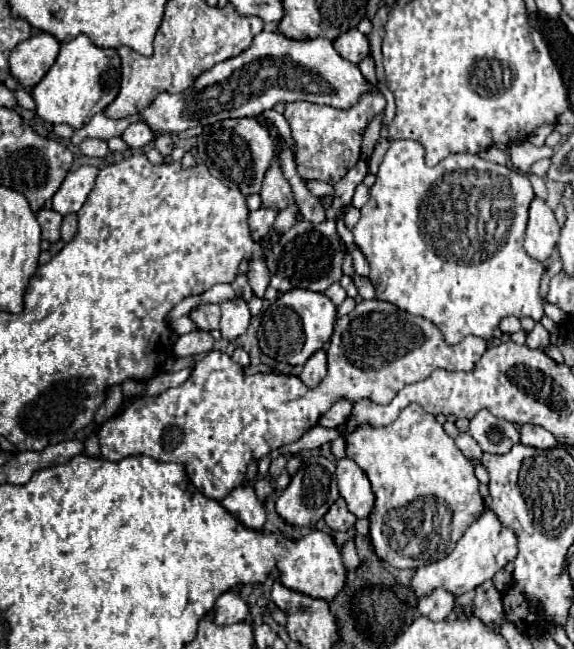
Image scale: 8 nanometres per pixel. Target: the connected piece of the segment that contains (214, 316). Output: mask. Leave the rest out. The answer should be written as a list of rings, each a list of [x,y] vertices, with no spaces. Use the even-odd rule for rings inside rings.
[[[203,303],[203,305],[195,307],[195,309],[191,309],[189,319],[201,331],[215,331],[215,329],[219,329],[219,319],[221,319],[219,305],[215,305],[215,303]]]

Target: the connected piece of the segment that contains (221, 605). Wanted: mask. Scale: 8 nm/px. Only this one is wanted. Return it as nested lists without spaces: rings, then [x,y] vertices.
[[[237,591],[223,593],[215,603],[215,621],[219,625],[245,621],[247,615],[249,615],[249,605]]]

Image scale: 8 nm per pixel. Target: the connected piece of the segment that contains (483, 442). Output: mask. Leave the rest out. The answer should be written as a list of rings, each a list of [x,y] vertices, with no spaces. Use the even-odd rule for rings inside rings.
[[[481,409],[469,425],[471,437],[479,443],[483,453],[509,453],[515,443],[519,443],[519,431],[513,423],[495,417],[491,411]]]

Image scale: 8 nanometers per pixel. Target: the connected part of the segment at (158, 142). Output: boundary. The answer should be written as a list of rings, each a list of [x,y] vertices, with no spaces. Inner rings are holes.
[[[157,135],[155,139],[155,149],[165,157],[165,155],[171,155],[173,151],[173,141],[171,141],[171,135]]]

